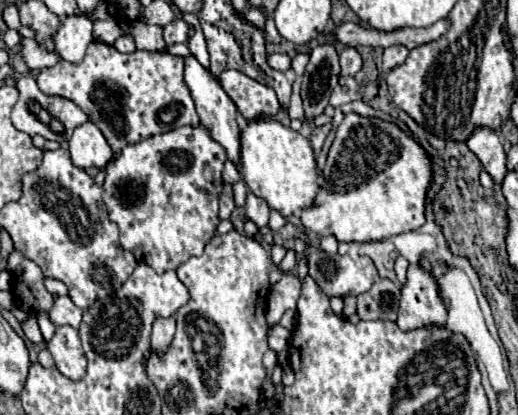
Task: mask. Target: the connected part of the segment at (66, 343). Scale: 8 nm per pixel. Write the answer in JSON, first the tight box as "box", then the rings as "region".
{"box":[46,326,86,380],"region":[[[58,326],[46,348],[52,354],[56,368],[70,380],[80,380],[86,374],[86,356],[76,328]]]}

